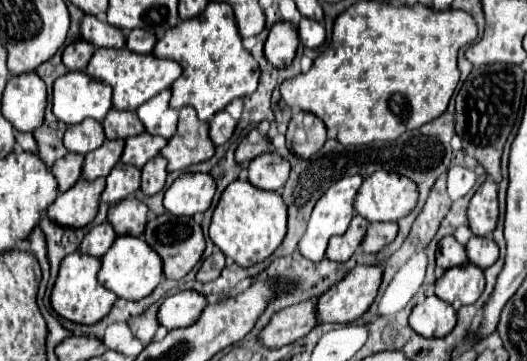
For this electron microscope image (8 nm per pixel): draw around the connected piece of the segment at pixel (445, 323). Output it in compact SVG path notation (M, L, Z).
M428 296L412 308L410 326L424 338L442 338L456 326L456 312L438 296Z

